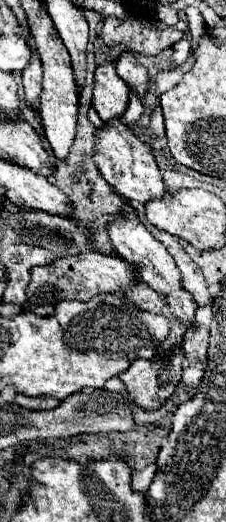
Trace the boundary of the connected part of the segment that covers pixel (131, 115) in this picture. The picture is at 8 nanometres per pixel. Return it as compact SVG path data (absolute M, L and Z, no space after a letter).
M129 94L129 106L127 106L127 110L123 112L123 116L121 116L123 122L131 126L135 120L139 120L141 112L143 112L143 104L139 102L139 98L135 98L135 94Z

